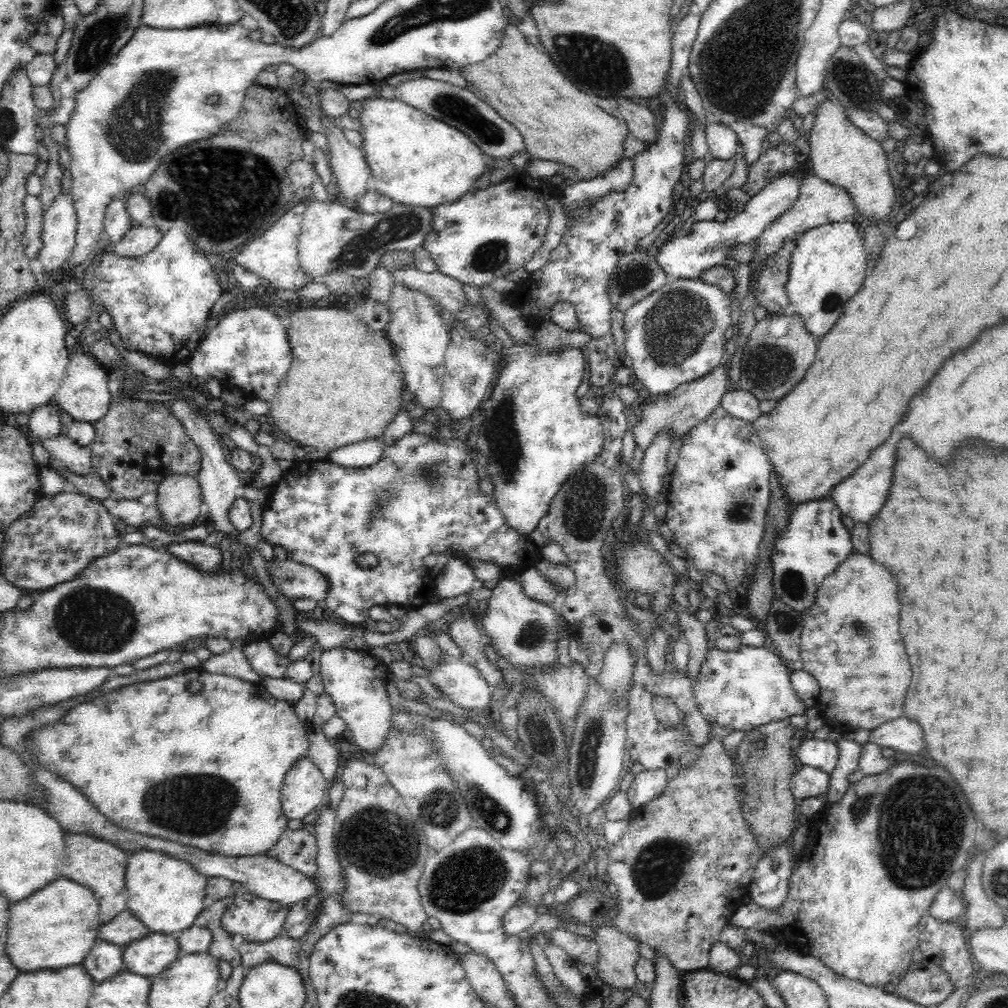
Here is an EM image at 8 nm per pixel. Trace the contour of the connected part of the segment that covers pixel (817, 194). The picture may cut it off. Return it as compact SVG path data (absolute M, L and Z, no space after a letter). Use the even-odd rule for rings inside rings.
M809 173L801 182L798 198L793 206L790 207L790 210L781 214L772 224L769 224L757 238L757 249L755 253L761 260L764 260L772 252L780 250L780 246L784 242L794 241L798 233L806 232L808 228L816 228L818 225L832 222L855 223L856 216L858 216L858 211L855 202L846 189L840 186L834 186L818 178L816 175Z

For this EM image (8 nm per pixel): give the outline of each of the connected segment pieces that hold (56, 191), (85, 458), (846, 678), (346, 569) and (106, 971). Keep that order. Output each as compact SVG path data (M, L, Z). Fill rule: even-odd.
M44 130L44 143L49 152L50 164L48 165L44 176L42 176L42 190L38 194L38 199L42 203L42 214L44 214L47 208L52 206L53 200L60 194L62 184L63 172L60 169L58 162L57 147L53 143L53 137L51 136L51 130Z
M64 433L40 443L50 453L50 457L58 460L70 473L80 476L93 473L92 450L88 446L78 446Z
M853 550L846 556L846 560L840 562L840 564L822 580L822 584L818 586L818 591L815 593L814 604L810 604L801 614L803 624L800 632L799 655L802 659L803 669L818 681L819 694L817 702L826 723L830 725L840 725L842 728L852 726L849 729L850 733L852 733L856 727L873 731L878 725L884 724L889 720L894 720L894 718L898 718L904 714L904 698L906 698L904 694L908 692L908 686L910 686L910 680L912 680L912 672L910 672L910 662L908 662L908 654L906 654L904 640L902 640L902 636L900 636L900 632L898 632L898 622L900 622L898 590L896 590L896 584L894 584L892 576L890 576L880 564L876 564L868 554Z
M446 417L438 420L438 425L434 425L434 438L427 434L418 434L417 432L406 432L390 446L386 446L382 457L373 466L364 468L346 468L340 467L336 463L325 461L306 462L297 460L289 469L286 469L281 476L281 479L269 488L268 496L262 506L261 514L261 530L260 538L263 542L267 542L274 547L282 547L294 562L305 564L315 568L324 576L327 576L329 582L329 593L327 594L326 608L329 608L340 616L344 622L361 626L367 618L367 611L373 606L388 607L389 605L399 605L404 608L413 609L420 608L428 603L433 598L434 592L429 587L430 578L426 576L426 568L423 563L424 557L429 554L436 554L442 559L446 556L455 556L466 562L478 561L488 562L498 565L500 570L511 575L521 572L524 569L529 569L542 559L541 548L532 542L528 535L516 532L507 522L505 516L498 510L496 501L492 494L487 494L479 489L481 478L478 476L475 454L470 452L470 447L456 436L456 431L449 426ZM372 554L376 556L378 564L374 568L362 568L356 558L360 555Z
M102 939L94 944L92 952L84 960L83 967L95 984L100 984L125 970L122 962L122 952L123 946Z

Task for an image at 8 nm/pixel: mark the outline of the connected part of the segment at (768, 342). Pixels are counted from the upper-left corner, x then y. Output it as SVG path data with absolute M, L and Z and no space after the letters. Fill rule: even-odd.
M794 315L788 318L788 334L776 338L770 334L768 328L770 322L758 321L750 332L744 346L744 352L740 360L740 380L737 388L748 391L759 401L774 400L778 402L792 390L792 376L794 387L806 376L808 368L814 362L816 356L816 340L808 332L800 316Z

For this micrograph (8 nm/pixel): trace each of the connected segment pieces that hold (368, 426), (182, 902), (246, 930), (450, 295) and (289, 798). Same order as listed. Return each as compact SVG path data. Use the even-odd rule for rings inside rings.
M314 307L290 314L286 333L292 352L291 368L274 399L267 402L268 416L280 432L302 444L306 440L332 444L312 446L320 451L380 436L396 416L405 390L396 350L384 331L372 331L352 311ZM324 412L328 414L326 428Z
M160 851L128 854L125 887L130 900L127 909L142 924L146 924L151 933L176 936L193 926L192 922L203 909L207 880L207 876L196 872L188 862L175 860Z
M241 890L224 910L220 923L222 923L222 929L232 936L240 935L246 942L264 944L282 935L282 925L287 912L288 908L281 902L267 901L255 897L248 890Z
M411 267L397 270L392 275L396 283L425 292L432 300L440 304L441 308L452 312L453 316L468 304L463 284L438 270L424 273L418 271L416 267Z
M308 757L299 760L286 774L281 788L283 816L303 820L327 802L329 784Z

